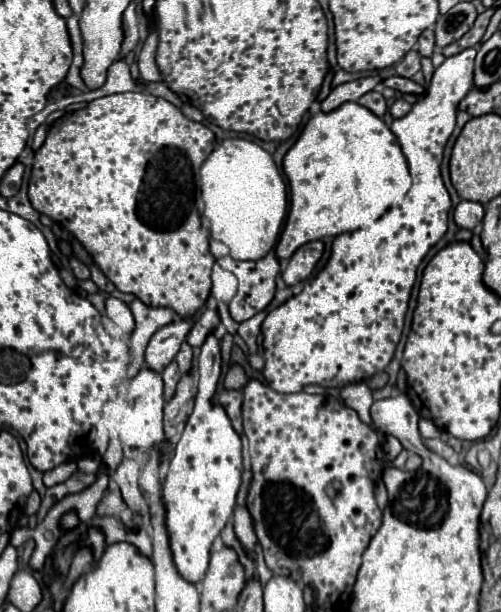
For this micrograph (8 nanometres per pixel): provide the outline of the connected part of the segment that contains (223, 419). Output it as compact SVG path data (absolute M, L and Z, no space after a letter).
M210 334L200 348L198 372L200 372L200 382L198 382L196 404L194 404L192 414L188 416L184 434L176 444L176 450L174 450L174 456L170 460L170 468L168 468L168 482L166 482L164 494L162 494L162 502L166 506L166 528L170 534L174 562L176 562L178 572L190 582L200 582L204 578L208 560L210 560L212 542L226 526L226 522L234 510L236 494L238 494L240 482L242 482L242 438L232 428L226 410L220 404L212 402L216 384L220 378L220 342L216 340L214 334Z

